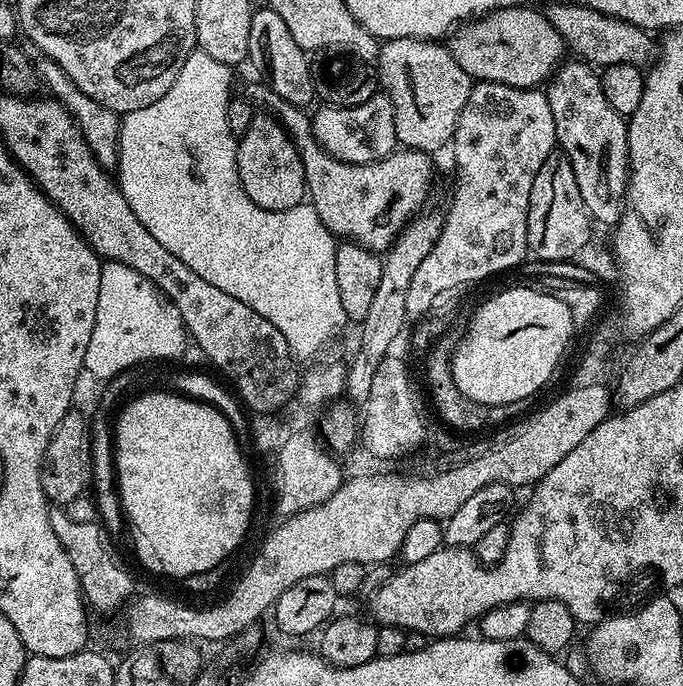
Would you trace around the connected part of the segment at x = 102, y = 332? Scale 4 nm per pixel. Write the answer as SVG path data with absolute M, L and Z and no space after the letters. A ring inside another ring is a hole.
M112 266L109 269L106 278L100 281L100 301L98 314L94 318L94 334L90 334L90 346L86 346L84 359L84 372L97 376L100 382L112 380L120 372L137 364L148 361L172 362L168 360L182 355L184 340L186 344L184 323L165 297L155 290L144 292L145 285L138 282L134 270L123 266Z

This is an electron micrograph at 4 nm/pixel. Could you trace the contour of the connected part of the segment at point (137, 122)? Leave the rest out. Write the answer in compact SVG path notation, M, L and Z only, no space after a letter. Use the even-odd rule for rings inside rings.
M197 50L182 62L174 86L170 86L158 102L150 102L150 106L142 106L142 110L123 113L118 183L126 202L130 202L130 210L134 210L142 226L146 226L174 258L182 258L194 274L274 322L274 326L282 330L282 338L286 338L292 353L301 361L308 360L318 355L343 330L344 324L349 323L335 277L338 244L311 203L281 212L266 210L255 204L241 186L236 161L238 138L230 134L230 125L226 122L228 101L234 96L232 72L229 65Z

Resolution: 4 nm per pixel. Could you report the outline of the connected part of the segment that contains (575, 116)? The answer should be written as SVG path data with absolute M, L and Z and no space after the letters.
M572 58L557 68L547 83L546 94L554 117L559 151L564 152L566 158L570 158L570 166L574 166L574 178L578 178L578 190L582 194L582 202L586 202L589 216L597 225L615 226L624 212L624 195L628 189L628 126L625 117L619 116L610 102L606 102L600 78L601 73L591 63Z

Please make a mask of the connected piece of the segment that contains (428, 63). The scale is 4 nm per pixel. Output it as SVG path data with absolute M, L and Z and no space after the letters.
M407 36L383 41L380 45L378 84L394 106L396 139L405 149L429 154L436 154L439 148L447 149L473 83L443 43Z

